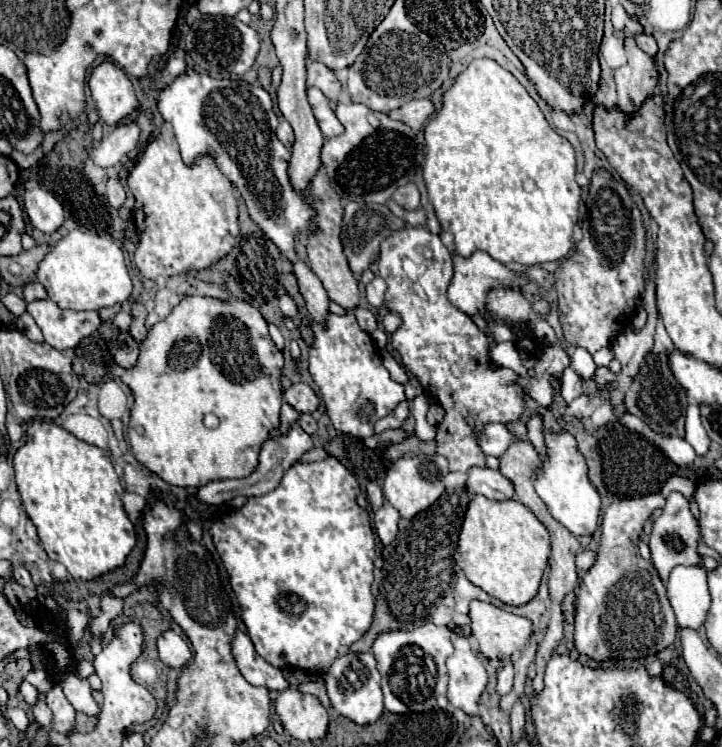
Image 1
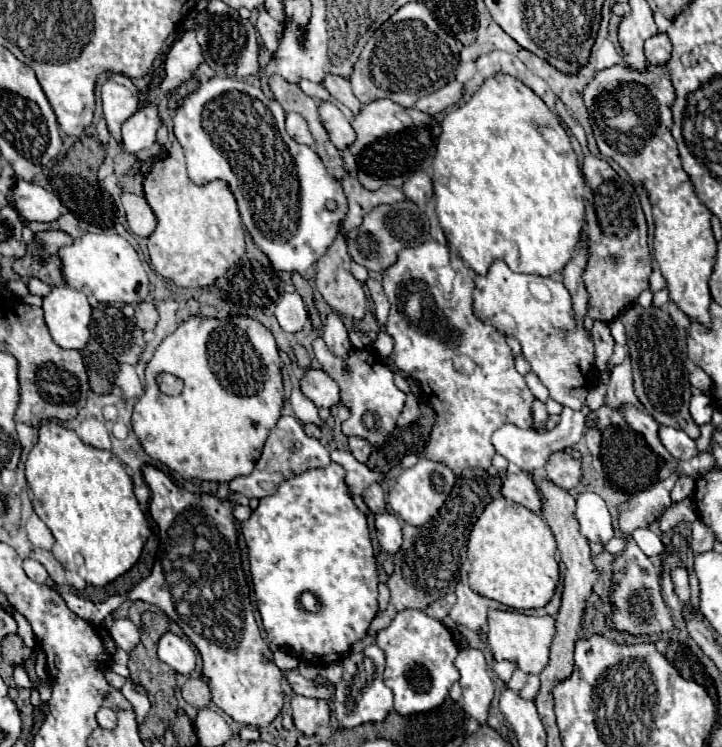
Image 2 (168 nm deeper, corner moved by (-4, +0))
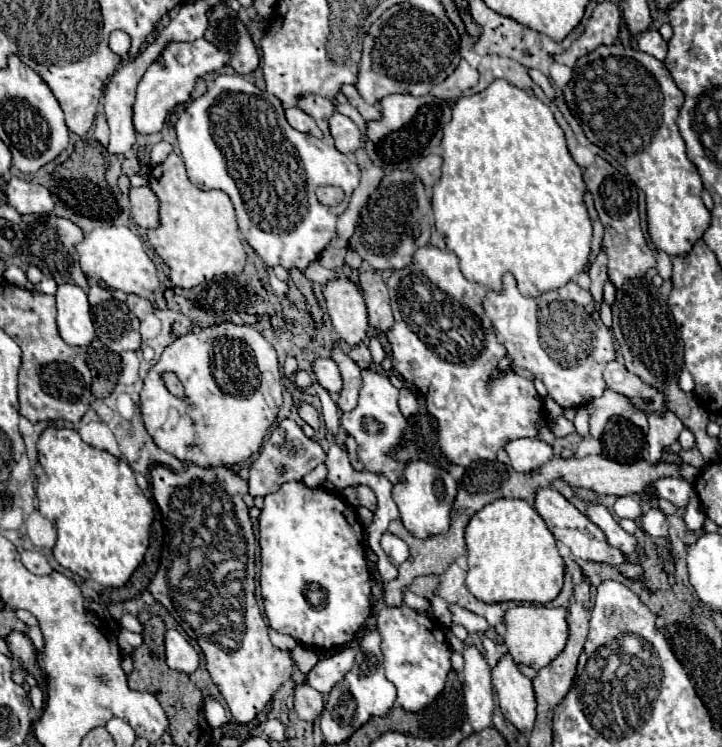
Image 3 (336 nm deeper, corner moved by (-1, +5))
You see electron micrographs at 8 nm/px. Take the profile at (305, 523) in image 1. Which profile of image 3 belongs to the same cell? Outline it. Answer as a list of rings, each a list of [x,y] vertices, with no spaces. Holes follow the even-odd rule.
[[[301,481],[283,483],[277,493],[265,497],[265,507],[259,515],[259,545],[261,545],[261,595],[265,605],[265,615],[269,625],[291,635],[295,641],[309,649],[335,649],[353,641],[355,633],[361,629],[371,613],[371,577],[365,561],[363,527],[357,521],[355,511],[337,495],[325,489],[309,489]],[[311,583],[325,589],[325,605],[315,607],[307,599],[307,589]]]

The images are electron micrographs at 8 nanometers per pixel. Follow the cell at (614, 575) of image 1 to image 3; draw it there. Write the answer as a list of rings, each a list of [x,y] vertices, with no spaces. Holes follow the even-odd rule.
[[[663,477],[659,481],[655,481],[653,491],[657,491],[661,497],[669,499],[673,505],[677,507],[685,507],[691,499],[691,485],[689,481],[683,479],[675,479],[675,477]]]

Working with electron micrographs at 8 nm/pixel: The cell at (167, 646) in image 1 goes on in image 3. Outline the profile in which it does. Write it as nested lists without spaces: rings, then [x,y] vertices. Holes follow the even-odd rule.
[[[169,629],[165,635],[167,665],[181,673],[193,673],[199,667],[199,653],[195,647],[175,629]]]

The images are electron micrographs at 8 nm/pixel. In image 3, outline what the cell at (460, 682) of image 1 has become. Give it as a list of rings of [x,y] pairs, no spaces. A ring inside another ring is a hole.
[[[445,629],[447,643],[453,649],[459,649],[465,657],[465,669],[463,669],[463,699],[465,699],[465,711],[467,719],[473,727],[473,731],[483,731],[491,727],[493,717],[493,687],[491,687],[491,667],[487,665],[485,657],[473,647],[459,641],[451,629]]]

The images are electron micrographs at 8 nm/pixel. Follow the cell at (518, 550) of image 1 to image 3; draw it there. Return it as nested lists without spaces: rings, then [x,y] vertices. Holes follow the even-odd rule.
[[[497,499],[485,505],[469,521],[465,541],[467,541],[467,557],[469,557],[467,589],[479,601],[483,603],[505,603],[505,601],[549,603],[559,595],[563,587],[563,577],[565,577],[565,563],[557,551],[553,533],[547,529],[543,517],[535,511],[535,507],[529,505],[527,501]]]

